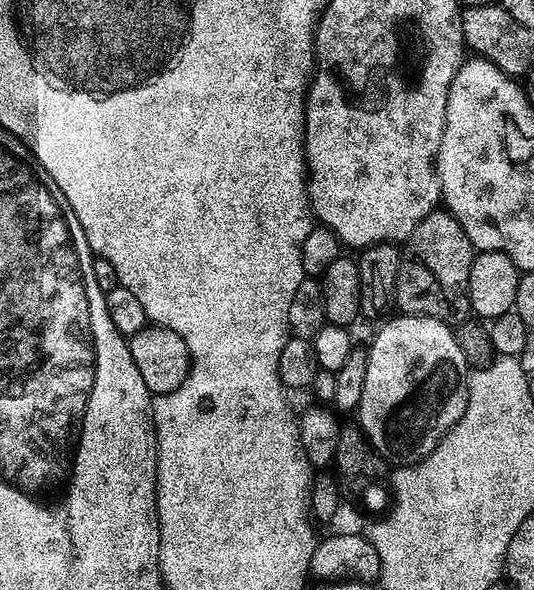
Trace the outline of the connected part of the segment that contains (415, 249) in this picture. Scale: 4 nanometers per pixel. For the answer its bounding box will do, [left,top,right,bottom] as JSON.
[396,212,474,326]

